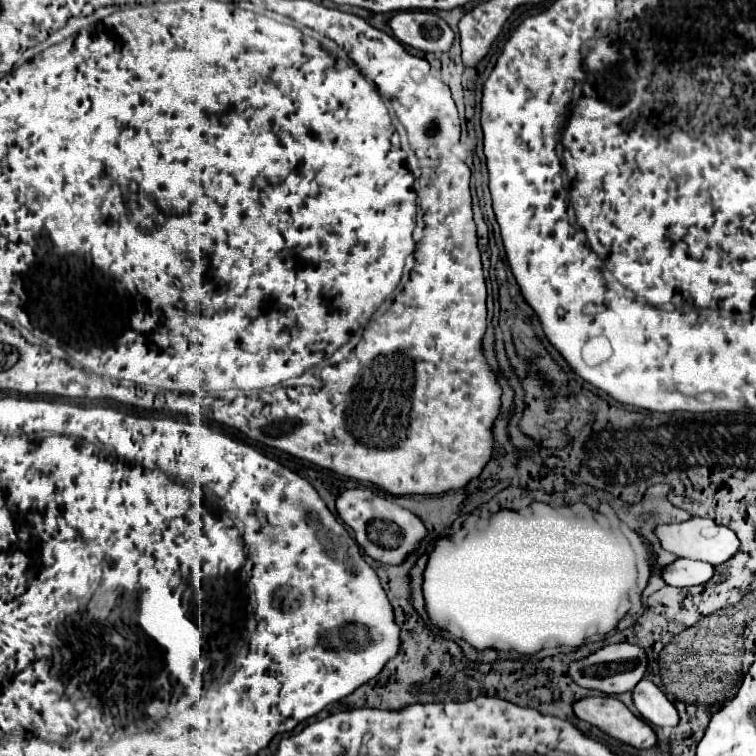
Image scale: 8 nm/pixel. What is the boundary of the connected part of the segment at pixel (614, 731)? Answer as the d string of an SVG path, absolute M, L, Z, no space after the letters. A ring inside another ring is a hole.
M585 697L573 705L573 711L579 719L589 721L625 745L637 749L651 749L657 745L655 731L615 697Z

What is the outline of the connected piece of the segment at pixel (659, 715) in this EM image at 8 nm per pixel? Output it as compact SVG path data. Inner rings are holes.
M649 679L637 683L637 687L633 689L633 703L643 719L659 727L675 727L679 723L679 713L675 705Z

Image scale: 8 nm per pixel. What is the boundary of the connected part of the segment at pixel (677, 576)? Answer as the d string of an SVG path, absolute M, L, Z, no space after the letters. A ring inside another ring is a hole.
M677 559L669 567L663 569L663 579L667 585L673 587L693 587L703 585L715 575L715 567L703 561L691 561L691 559Z

